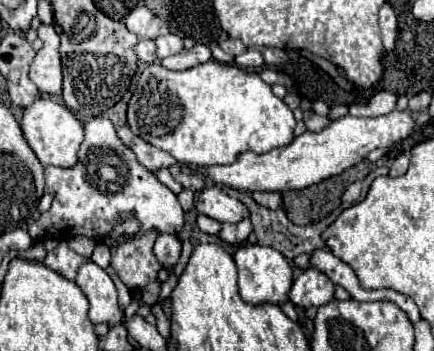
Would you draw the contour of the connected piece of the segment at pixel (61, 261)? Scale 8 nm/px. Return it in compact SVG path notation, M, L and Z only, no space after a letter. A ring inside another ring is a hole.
M61 240L57 244L55 250L51 250L47 254L47 258L43 260L43 264L55 272L61 272L61 276L65 276L67 280L75 280L77 268L85 262L85 258L81 258L77 252L73 252L69 248L69 244L65 240Z

